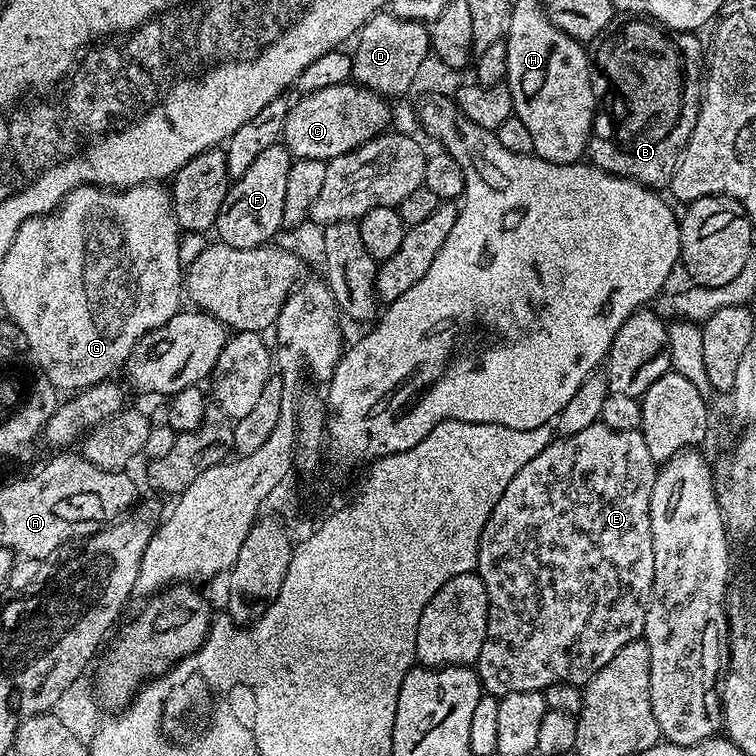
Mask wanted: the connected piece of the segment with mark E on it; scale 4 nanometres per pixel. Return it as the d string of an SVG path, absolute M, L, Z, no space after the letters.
M597 422L578 430L573 436L553 439L537 456L530 458L530 462L526 462L526 466L522 466L522 470L518 470L516 477L508 483L482 530L475 567L488 595L486 638L482 642L482 654L474 665L480 687L487 695L499 698L515 692L543 692L555 684L583 686L594 678L594 674L598 674L598 670L602 670L602 666L606 666L606 662L610 662L610 658L614 658L614 654L618 654L618 650L622 650L622 646L626 646L626 642L643 637L646 610L654 586L650 494L654 490L657 471L656 460L650 458L646 438L639 430L610 430L605 424Z

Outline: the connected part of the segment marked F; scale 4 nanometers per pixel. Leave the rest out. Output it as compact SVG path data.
M273 142L262 149L242 175L231 181L214 229L215 235L220 235L219 243L235 248L259 248L271 241L268 239L284 224L286 178L290 176L293 159L283 143Z

